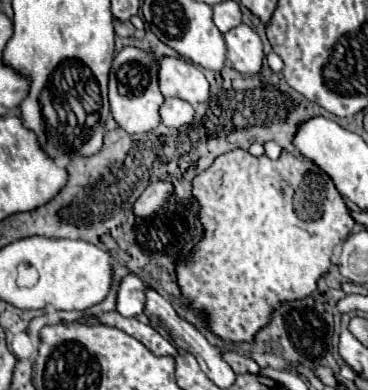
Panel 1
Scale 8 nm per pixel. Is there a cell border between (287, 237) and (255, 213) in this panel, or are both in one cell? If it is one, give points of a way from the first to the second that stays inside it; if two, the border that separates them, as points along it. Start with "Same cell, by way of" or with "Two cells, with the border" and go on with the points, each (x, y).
Same cell, by way of (264, 229)

